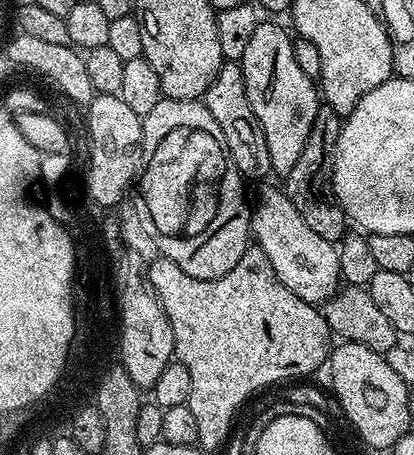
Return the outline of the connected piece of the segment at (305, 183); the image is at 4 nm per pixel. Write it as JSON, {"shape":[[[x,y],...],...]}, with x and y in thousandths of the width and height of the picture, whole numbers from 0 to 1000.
{"shape":[[[778,226],[766,240],[761,277],[732,321],[732,338],[722,338],[713,365],[703,365],[703,374],[686,380],[684,387],[684,396],[688,396],[684,418],[693,426],[693,435],[703,435],[713,462],[722,462],[722,470],[732,470],[732,488],[742,488],[742,497],[751,497],[751,505],[761,505],[761,514],[771,514],[771,523],[790,523],[790,532],[812,538],[821,538],[824,525],[833,521],[838,508],[833,464],[821,453],[766,457],[766,431],[756,424],[756,411],[766,404],[766,385],[773,382],[775,367],[783,360],[787,367],[790,336],[797,332],[826,270],[826,257],[816,255],[814,244],[795,229]]]}

